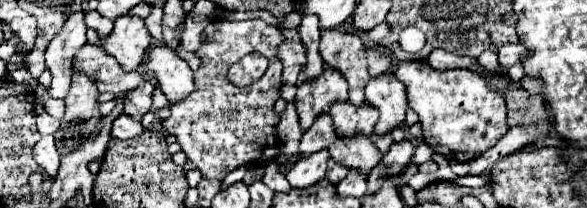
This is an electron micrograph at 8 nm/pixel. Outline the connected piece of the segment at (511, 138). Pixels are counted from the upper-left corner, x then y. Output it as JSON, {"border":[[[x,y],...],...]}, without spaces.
{"border":[[[508,79],[506,81],[504,97],[506,97],[506,105],[508,105],[508,123],[510,123],[510,129],[508,129],[508,133],[494,147],[490,147],[478,159],[469,162],[470,175],[480,175],[483,172],[489,171],[492,163],[496,163],[498,159],[502,159],[502,157],[506,157],[506,155],[522,149],[524,145],[532,143],[536,137],[546,137],[548,131],[550,131],[550,123],[548,123],[548,113],[546,113],[546,107],[544,107],[544,99],[538,97],[538,95],[528,93],[522,87],[522,81]]]}

